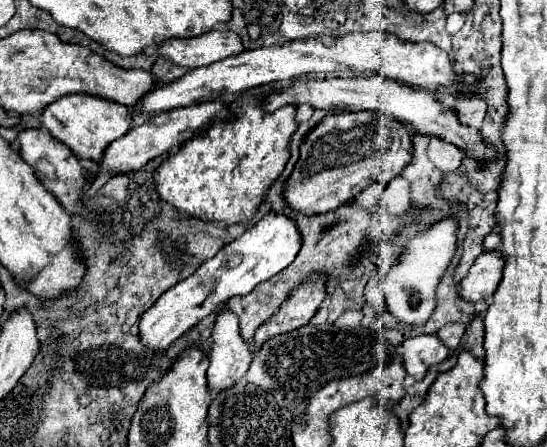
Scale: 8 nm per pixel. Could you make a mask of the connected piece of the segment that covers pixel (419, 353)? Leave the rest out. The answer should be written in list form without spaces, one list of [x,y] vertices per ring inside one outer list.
[[[420,334],[406,338],[404,346],[404,368],[416,380],[422,380],[426,370],[432,364],[440,364],[448,358],[448,348],[434,336],[434,334]]]

